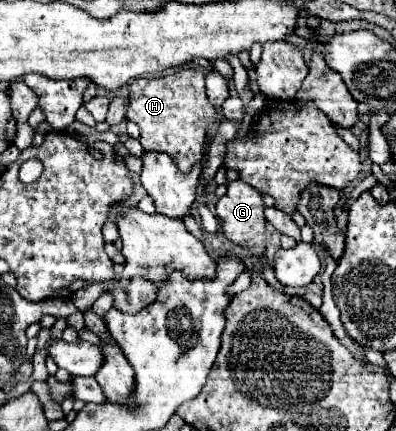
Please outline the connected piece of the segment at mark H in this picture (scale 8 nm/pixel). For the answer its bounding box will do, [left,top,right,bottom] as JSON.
[128,67,220,173]

